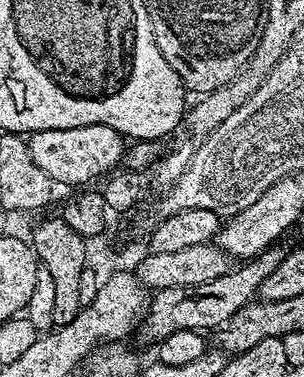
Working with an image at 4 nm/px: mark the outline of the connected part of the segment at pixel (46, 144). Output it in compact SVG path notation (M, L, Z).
M99 123L72 129L36 131L29 136L28 142L32 161L36 161L36 165L40 165L40 169L44 169L44 173L48 173L48 177L58 185L90 185L93 179L109 176L123 162L128 148L127 140L120 132Z

